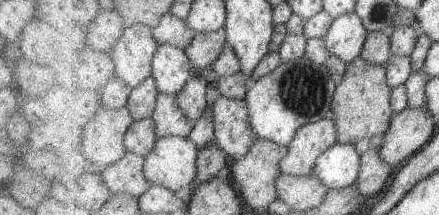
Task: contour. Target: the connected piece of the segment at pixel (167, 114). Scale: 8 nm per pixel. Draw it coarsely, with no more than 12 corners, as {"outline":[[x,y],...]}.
{"outline":[[159,94],[155,132],[189,137],[196,121],[187,118],[177,95]]}

